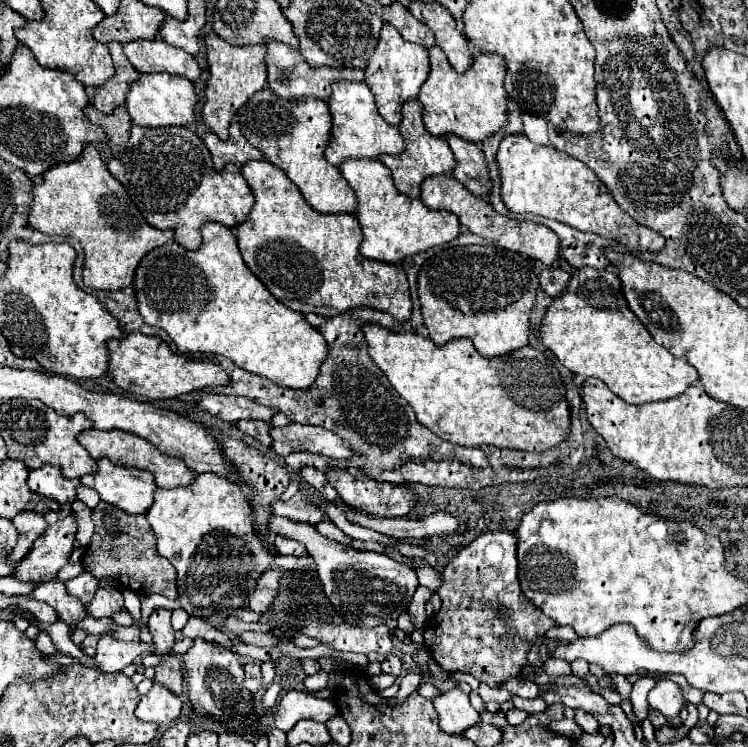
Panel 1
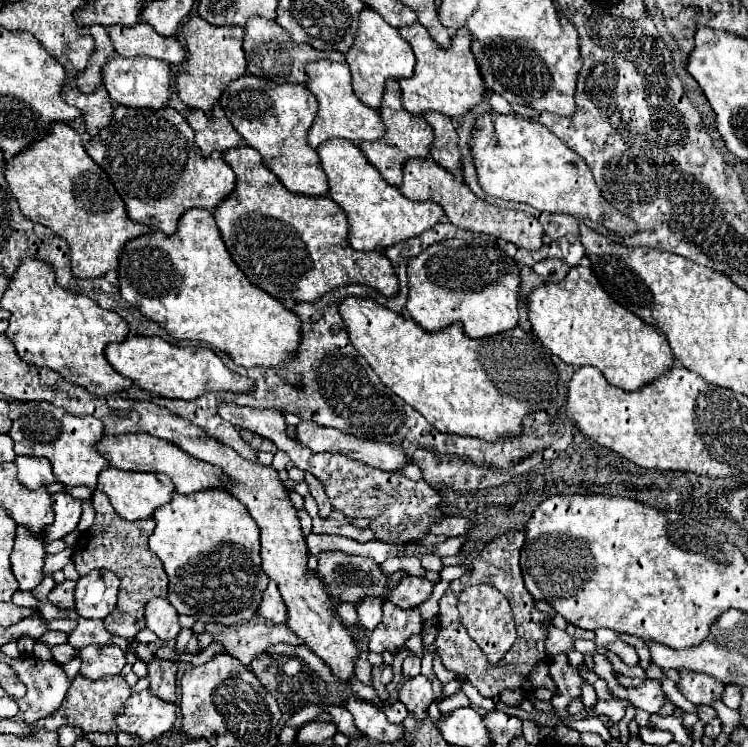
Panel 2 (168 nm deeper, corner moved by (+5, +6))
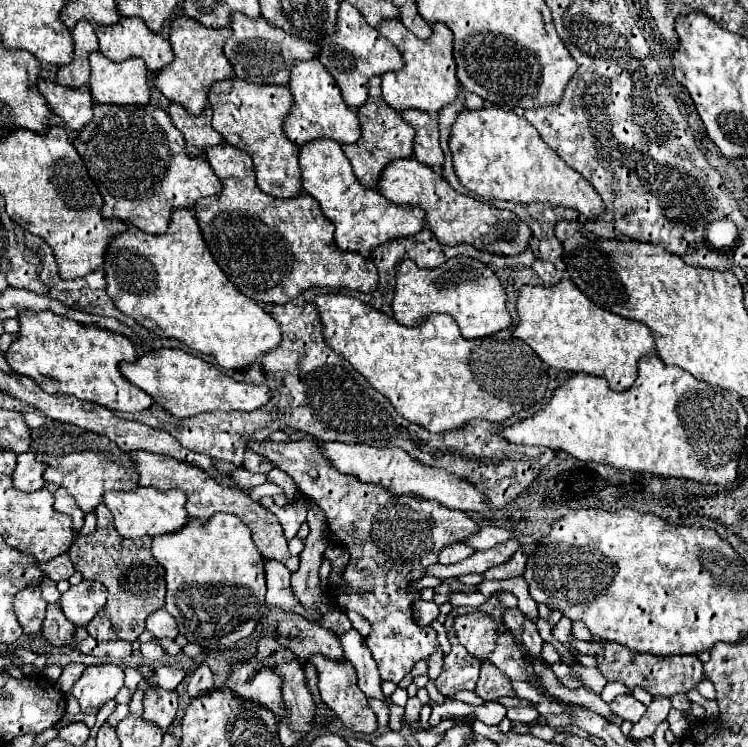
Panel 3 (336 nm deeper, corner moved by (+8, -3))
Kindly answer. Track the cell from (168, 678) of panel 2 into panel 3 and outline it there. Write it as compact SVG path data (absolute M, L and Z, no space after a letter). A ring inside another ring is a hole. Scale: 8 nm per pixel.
M138 667L138 671L142 673L142 677L144 677L146 683L148 683L146 697L144 697L144 713L142 713L142 717L144 717L146 721L156 723L158 727L162 727L162 729L166 731L168 725L170 725L170 723L174 721L174 717L176 717L178 693L160 687L160 685L154 681L154 669L150 669L150 667Z

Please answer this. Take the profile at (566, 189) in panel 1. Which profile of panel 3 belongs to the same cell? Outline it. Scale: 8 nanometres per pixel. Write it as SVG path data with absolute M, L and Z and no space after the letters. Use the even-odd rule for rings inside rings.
M500 107L462 111L452 125L450 151L460 183L482 199L570 207L586 219L604 213L604 203L596 189L578 171L568 167L524 117L518 117L512 111Z

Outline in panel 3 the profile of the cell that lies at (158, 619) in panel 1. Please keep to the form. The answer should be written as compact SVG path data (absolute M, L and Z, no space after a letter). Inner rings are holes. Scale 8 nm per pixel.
M160 609L160 611L154 611L148 619L146 619L146 629L162 639L162 637L170 637L170 639L176 639L178 637L178 623L176 619L166 611L166 609Z

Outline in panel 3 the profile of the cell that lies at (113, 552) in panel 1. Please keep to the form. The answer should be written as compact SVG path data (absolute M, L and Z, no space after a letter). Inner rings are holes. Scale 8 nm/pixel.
M100 503L96 507L96 531L82 537L78 535L68 551L74 569L82 573L84 579L96 579L108 587L106 607L88 623L88 633L98 641L136 641L138 635L146 629L144 621L150 613L164 607L164 569L154 561L150 553L150 537L144 539L124 539L114 527L110 509Z

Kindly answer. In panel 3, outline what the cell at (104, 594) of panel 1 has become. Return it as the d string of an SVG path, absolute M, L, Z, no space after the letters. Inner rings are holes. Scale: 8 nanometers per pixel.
M82 581L76 587L70 587L62 599L62 611L74 625L88 625L106 603L106 587L100 581Z

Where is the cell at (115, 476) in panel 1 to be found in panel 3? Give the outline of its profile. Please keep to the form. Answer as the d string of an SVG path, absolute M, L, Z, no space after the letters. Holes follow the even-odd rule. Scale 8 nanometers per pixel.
M136 487L132 491L106 491L104 503L114 515L116 531L128 539L136 539L144 535L154 537L158 533L178 531L188 521L188 513L184 509L186 495L178 489L156 491L154 487Z

